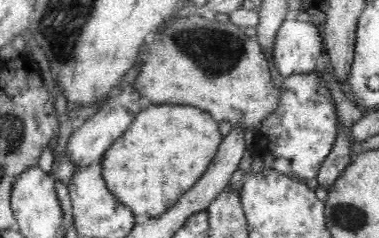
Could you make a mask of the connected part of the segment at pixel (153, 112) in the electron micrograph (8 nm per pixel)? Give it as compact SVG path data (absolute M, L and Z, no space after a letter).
M151 104L104 151L99 163L106 188L135 216L162 216L197 183L213 161L224 139L218 126L208 112L196 106Z

